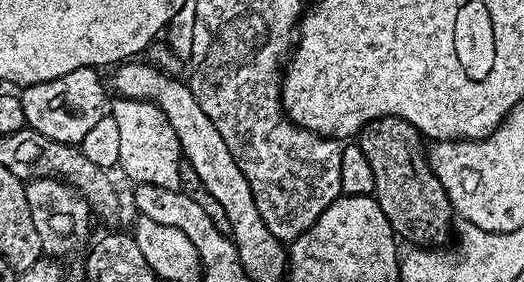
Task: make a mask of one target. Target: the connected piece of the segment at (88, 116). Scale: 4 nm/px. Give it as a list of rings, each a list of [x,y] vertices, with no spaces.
[[[79,67],[57,79],[31,84],[30,91],[36,94],[26,99],[28,110],[26,119],[31,130],[40,131],[46,137],[50,137],[50,141],[79,145],[82,137],[86,137],[86,133],[90,133],[91,127],[106,113],[106,103],[104,107],[104,87],[106,91],[106,85],[105,82],[103,85],[100,81],[100,75],[101,72],[97,68]]]

